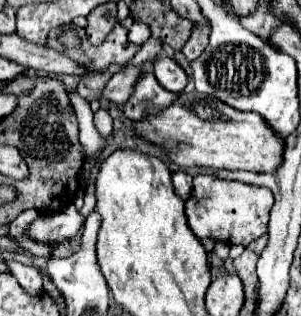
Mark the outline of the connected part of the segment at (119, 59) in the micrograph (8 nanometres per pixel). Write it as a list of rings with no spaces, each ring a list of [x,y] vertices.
[[[115,24],[113,30],[107,34],[105,42],[99,44],[99,46],[89,44],[87,36],[81,30],[79,30],[79,38],[81,38],[79,48],[67,48],[51,32],[47,46],[61,50],[67,56],[71,56],[73,60],[85,64],[89,68],[89,72],[91,70],[105,70],[109,64],[127,64],[127,62],[131,62],[131,56],[135,52],[139,52],[139,46],[131,44],[127,40],[127,30],[121,24]]]

